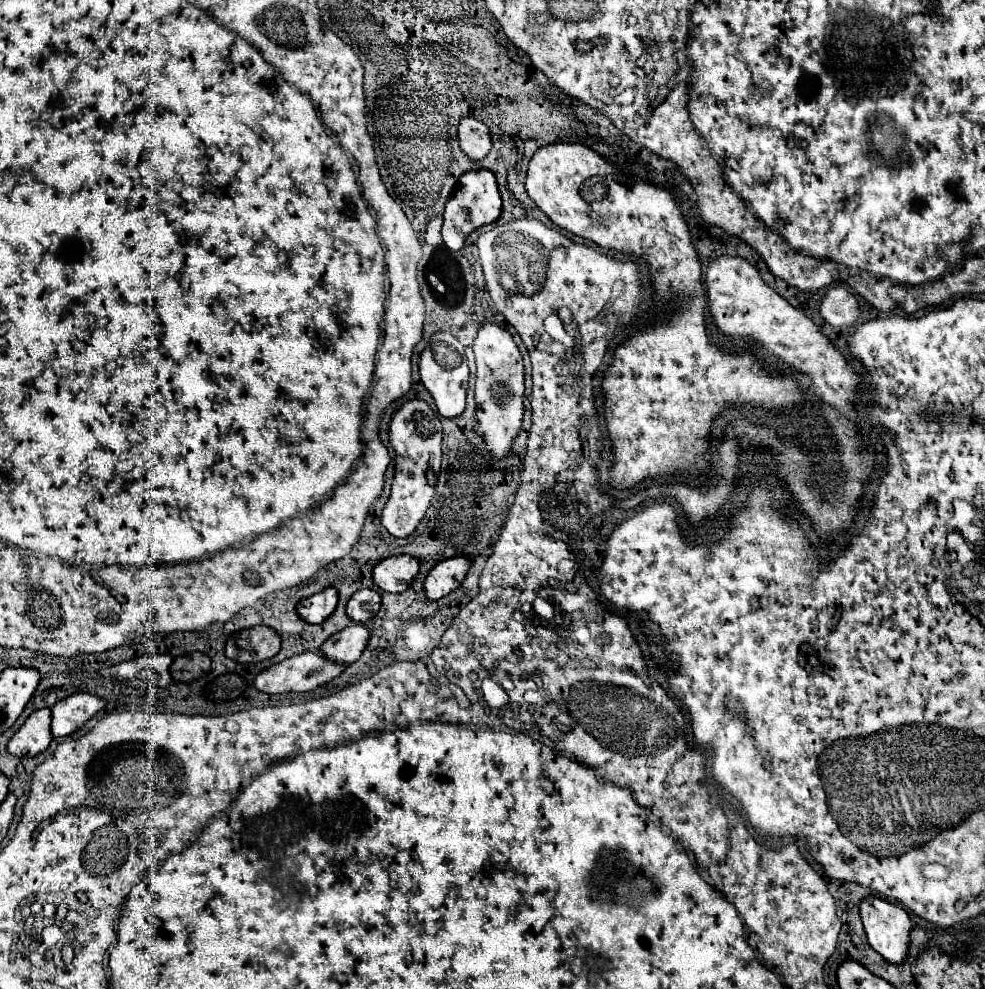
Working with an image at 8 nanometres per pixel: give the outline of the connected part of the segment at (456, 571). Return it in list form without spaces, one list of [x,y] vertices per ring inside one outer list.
[[[450,557],[446,561],[436,563],[424,583],[426,597],[430,601],[438,601],[440,597],[454,591],[464,581],[470,565],[472,565],[472,561],[466,557]]]

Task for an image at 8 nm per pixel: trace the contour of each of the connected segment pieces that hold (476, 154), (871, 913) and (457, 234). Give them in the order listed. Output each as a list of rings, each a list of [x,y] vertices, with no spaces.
[[[466,117],[460,121],[458,141],[460,141],[462,151],[474,161],[484,159],[492,147],[492,137],[490,137],[488,127],[482,121],[472,119],[472,117]]]
[[[868,895],[860,901],[860,917],[872,949],[878,951],[886,961],[900,965],[906,959],[912,931],[908,913],[886,899]]]
[[[476,169],[476,171],[466,171],[460,175],[454,193],[450,195],[450,201],[446,203],[444,209],[444,223],[442,223],[442,239],[448,249],[458,251],[464,247],[466,237],[482,225],[494,223],[502,213],[502,199],[498,193],[496,177],[488,169]]]

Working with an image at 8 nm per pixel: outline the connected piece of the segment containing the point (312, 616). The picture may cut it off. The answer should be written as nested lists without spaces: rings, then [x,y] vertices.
[[[326,587],[316,595],[300,599],[296,611],[308,623],[322,623],[322,619],[332,615],[336,603],[338,603],[338,591],[334,587]]]

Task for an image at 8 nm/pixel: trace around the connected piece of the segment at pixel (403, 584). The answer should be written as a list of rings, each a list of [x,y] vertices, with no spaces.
[[[392,555],[372,569],[372,579],[382,591],[402,593],[410,587],[418,569],[420,563],[412,555]]]

